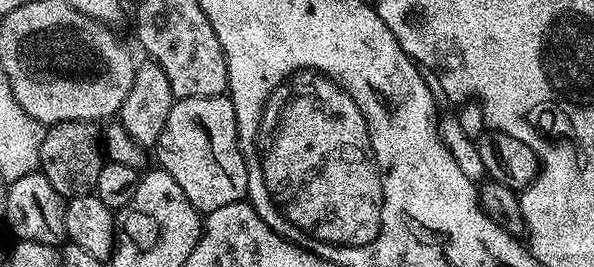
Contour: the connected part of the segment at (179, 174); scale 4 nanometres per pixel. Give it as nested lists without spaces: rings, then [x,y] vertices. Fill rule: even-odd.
[[[230,97],[222,98],[180,98],[171,105],[169,120],[165,120],[165,128],[157,143],[159,150],[158,165],[173,180],[177,180],[181,192],[200,212],[210,212],[217,208],[225,208],[225,204],[242,202],[247,198],[247,169],[243,153],[239,147],[237,136],[238,124],[235,123],[235,113]]]

